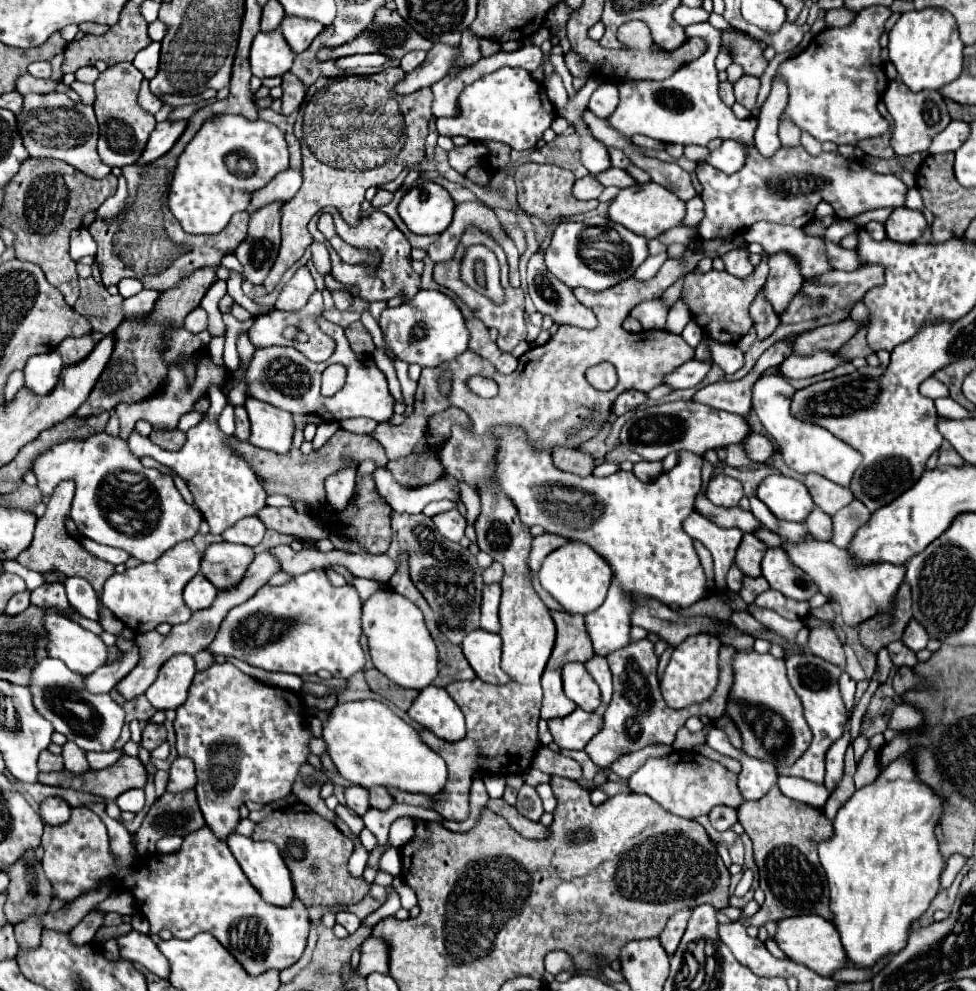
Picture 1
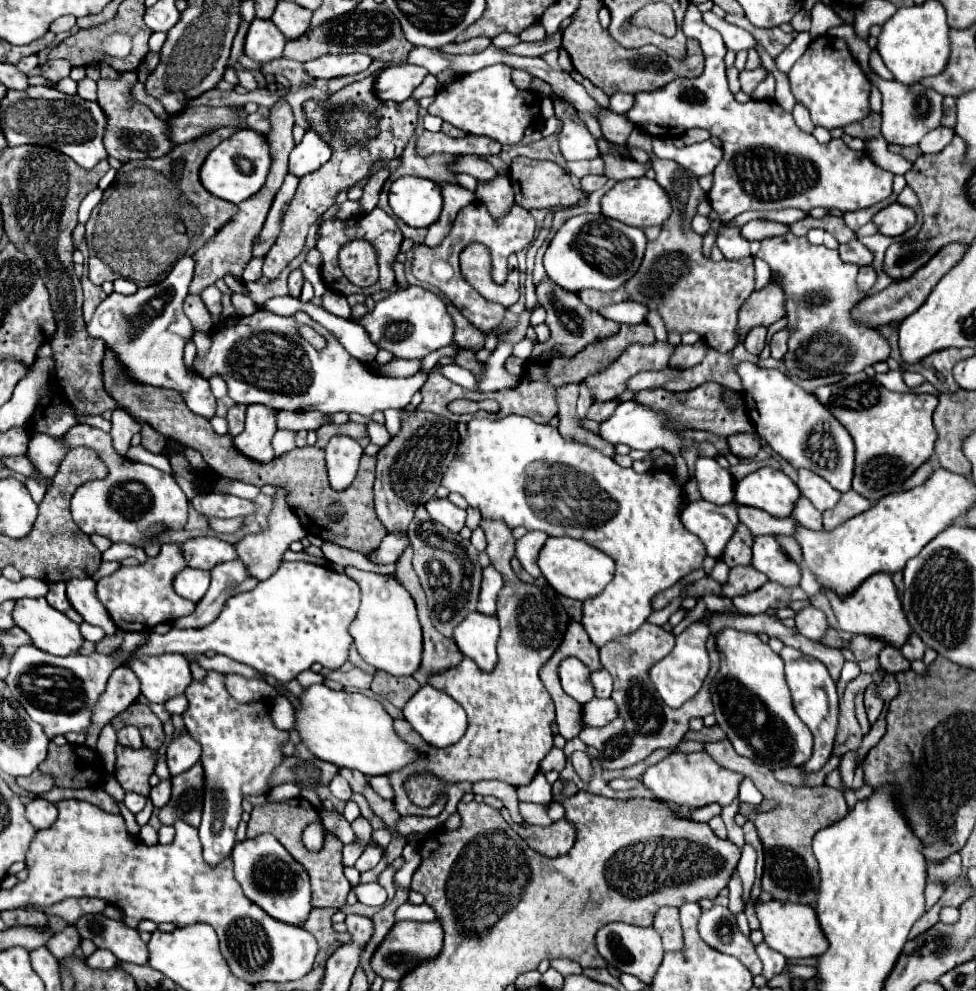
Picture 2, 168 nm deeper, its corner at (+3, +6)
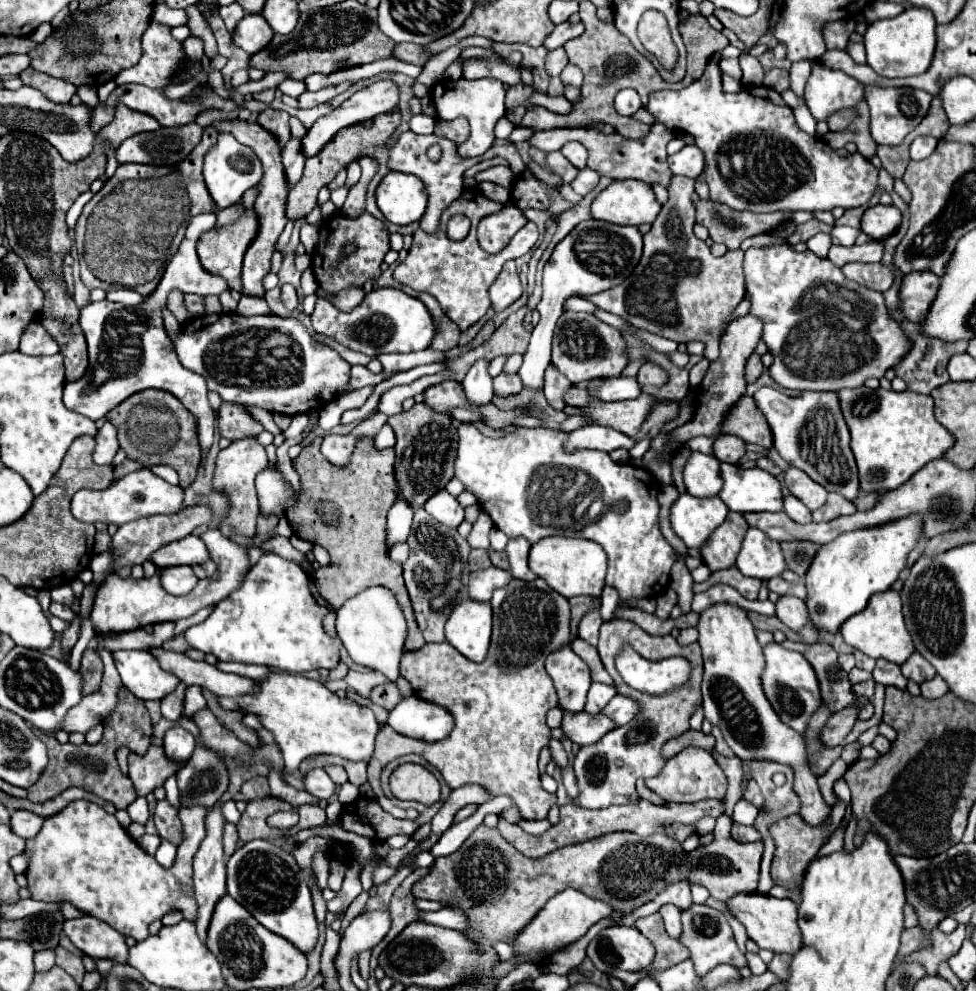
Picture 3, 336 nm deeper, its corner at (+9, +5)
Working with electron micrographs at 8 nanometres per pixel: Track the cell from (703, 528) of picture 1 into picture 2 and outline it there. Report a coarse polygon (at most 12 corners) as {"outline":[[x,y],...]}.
{"outline":[[688,502],[682,524],[722,556],[738,526],[736,504]]}

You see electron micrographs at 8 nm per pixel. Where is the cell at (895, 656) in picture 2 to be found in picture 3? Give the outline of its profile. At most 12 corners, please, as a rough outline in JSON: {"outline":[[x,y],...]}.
{"outline":[[878,659],[874,681],[888,687],[906,689],[900,667]]}

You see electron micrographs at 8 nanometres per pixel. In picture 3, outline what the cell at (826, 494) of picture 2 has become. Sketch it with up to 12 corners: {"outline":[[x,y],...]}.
{"outline":[[804,471],[784,473],[788,491],[810,511],[822,507],[828,491]]}

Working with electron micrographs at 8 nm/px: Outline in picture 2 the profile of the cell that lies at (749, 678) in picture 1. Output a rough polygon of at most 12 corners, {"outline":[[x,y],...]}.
{"outline":[[716,634],[710,694],[740,756],[804,766],[784,660],[756,634]]}

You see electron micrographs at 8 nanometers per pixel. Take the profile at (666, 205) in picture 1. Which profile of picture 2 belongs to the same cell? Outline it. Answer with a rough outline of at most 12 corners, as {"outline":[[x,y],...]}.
{"outline":[[642,176],[616,182],[602,214],[628,226],[662,226],[668,194]]}

